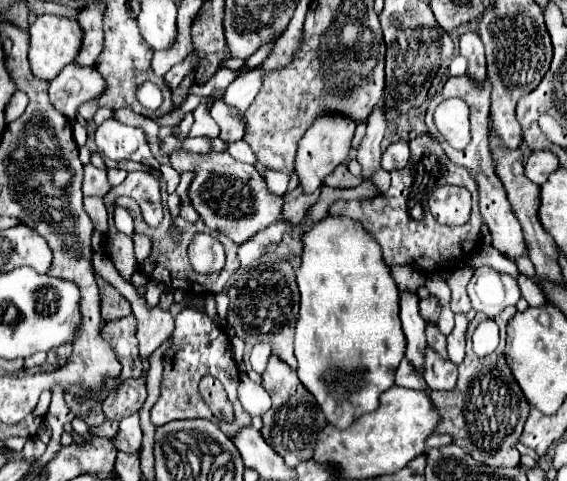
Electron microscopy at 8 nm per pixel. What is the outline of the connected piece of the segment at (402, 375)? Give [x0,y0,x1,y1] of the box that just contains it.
[396,358,426,390]

